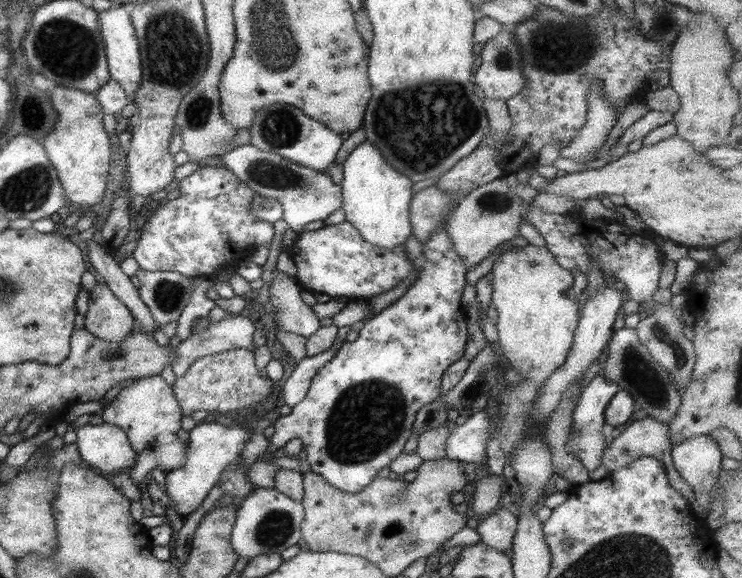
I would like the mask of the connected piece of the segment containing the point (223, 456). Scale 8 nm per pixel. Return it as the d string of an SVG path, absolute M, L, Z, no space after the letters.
M217 422L198 423L189 430L188 449L184 463L180 469L165 472L165 488L170 500L178 504L176 511L185 519L194 512L212 487L220 481L221 475L242 455L246 443L250 440L253 430L239 424L232 423L229 426Z

